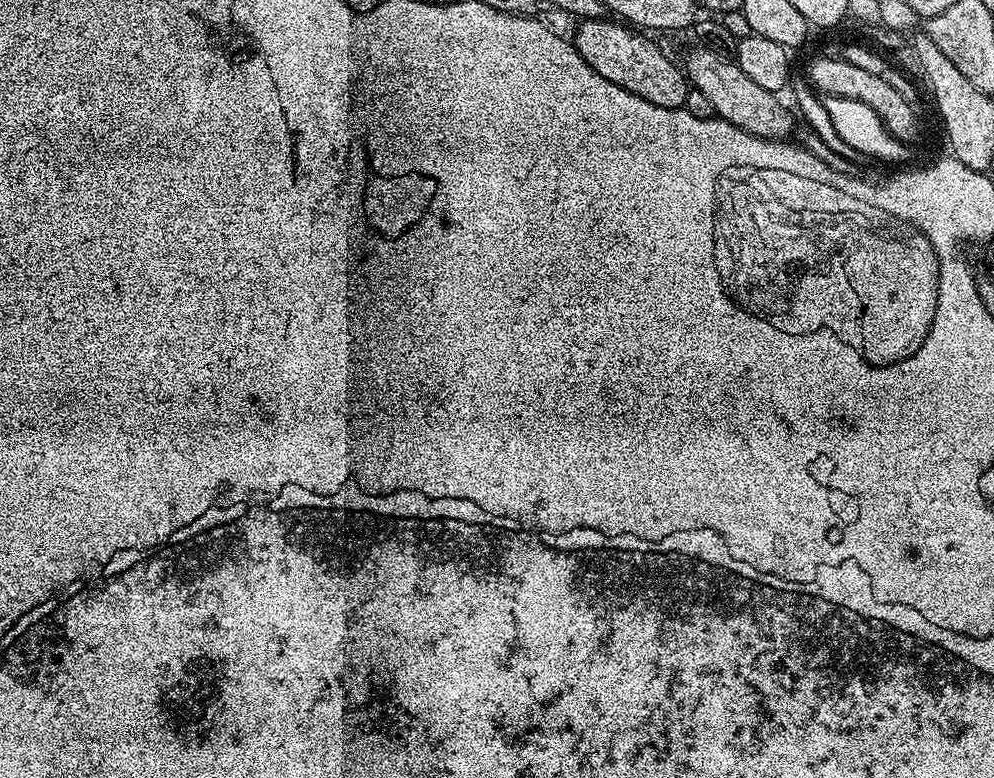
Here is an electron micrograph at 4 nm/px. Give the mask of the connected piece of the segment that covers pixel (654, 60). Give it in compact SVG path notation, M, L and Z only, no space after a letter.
M587 18L577 26L572 34L575 48L592 69L606 78L606 82L614 82L614 86L622 86L622 90L630 90L630 94L638 94L638 98L646 98L646 102L654 102L654 106L684 106L690 81L681 67L675 65L653 41L653 37L612 18Z

